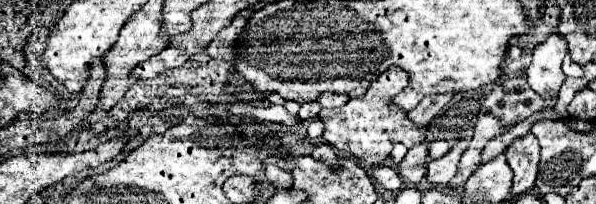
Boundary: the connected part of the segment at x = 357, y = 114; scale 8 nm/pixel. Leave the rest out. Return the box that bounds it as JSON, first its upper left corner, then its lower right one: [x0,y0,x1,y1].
[319,68,429,166]

